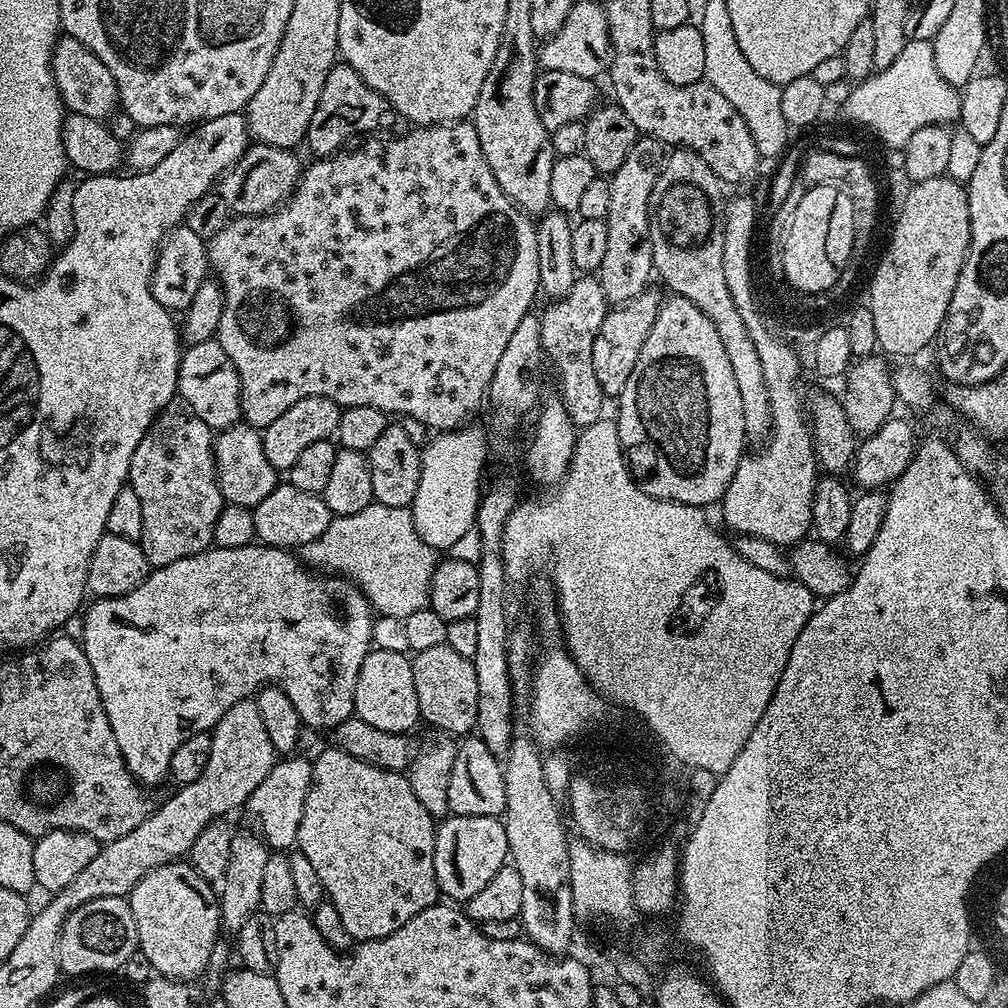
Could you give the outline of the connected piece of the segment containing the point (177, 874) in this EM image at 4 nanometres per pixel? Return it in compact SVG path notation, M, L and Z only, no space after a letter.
M173 862L170 864L163 864L158 866L154 870L150 870L143 876L141 880L132 888L131 892L126 897L130 910L134 914L134 926L136 927L136 933L138 934L138 948L143 954L146 954L147 958L150 958L150 966L153 973L166 976L169 980L178 980L181 982L192 982L192 979L203 977L204 969L208 967L208 964L214 958L212 952L216 948L216 935L222 932L222 925L220 922L220 901L217 893L214 891L213 885L207 880L203 880L191 863L188 862Z

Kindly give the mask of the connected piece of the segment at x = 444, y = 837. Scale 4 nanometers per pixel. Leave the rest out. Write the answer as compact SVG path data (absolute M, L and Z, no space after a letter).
M449 815L439 821L434 846L434 874L436 875L436 885L440 887L441 893L449 901L466 902L470 898L474 898L474 894L478 894L478 890L483 890L486 882L490 882L490 878L494 878L494 874L498 874L498 870L505 867L508 859L506 824L503 819L494 816Z

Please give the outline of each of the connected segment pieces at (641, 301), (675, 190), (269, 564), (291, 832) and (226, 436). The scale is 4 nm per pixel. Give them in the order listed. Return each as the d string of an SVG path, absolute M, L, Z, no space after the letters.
M646 290L630 298L630 302L613 307L602 322L602 330L594 342L594 374L598 374L598 386L602 386L605 397L619 397L630 379L630 370L634 370L634 362L638 362L638 354L642 354L654 318L658 318L662 296L652 291Z
M676 150L676 152L665 159L661 169L660 177L656 180L654 190L650 194L650 238L652 239L652 267L657 277L668 283L669 293L677 296L685 296L687 300L694 302L712 322L714 328L718 330L718 338L722 338L722 346L726 346L726 358L730 358L730 370L734 370L734 382L738 382L738 395L742 398L742 410L744 411L744 434L749 441L763 441L772 431L772 411L770 410L770 390L766 390L766 374L762 374L762 362L758 358L758 350L754 347L754 342L750 339L750 330L746 330L746 322L742 320L742 314L738 314L738 306L734 304L734 298L730 298L730 289L726 286L726 274L722 274L722 246L724 245L724 191L726 185L720 178L719 171L713 165L706 163L697 152L691 150Z
M253 542L237 548L210 547L204 552L194 554L190 558L178 558L178 562L170 562L170 566L152 568L137 588L130 594L121 596L105 596L93 599L83 613L84 634L82 647L90 662L90 670L94 670L94 678L98 682L98 690L102 698L102 706L106 710L106 718L110 718L110 726L114 730L114 738L118 738L118 750L122 750L122 758L135 780L145 786L160 784L168 776L170 757L174 750L199 732L211 732L217 722L239 700L249 699L248 684L252 690L275 685L282 688L286 698L294 702L294 710L300 712L301 721L312 728L328 728L335 730L346 718L354 714L354 686L358 682L358 670L362 670L362 662L373 647L372 622L374 609L363 592L339 574L325 574L313 570L303 559L295 556L287 548L272 548L268 544Z
M300 754L277 759L270 774L254 790L246 805L256 819L255 831L269 849L288 850L296 844L298 826L302 822L302 810L306 806L306 794L312 785L313 761L303 760Z
M243 422L231 424L215 437L216 480L227 503L254 509L266 494L270 494L270 490L276 488L278 469L270 466L266 450L262 448L263 441L261 429Z

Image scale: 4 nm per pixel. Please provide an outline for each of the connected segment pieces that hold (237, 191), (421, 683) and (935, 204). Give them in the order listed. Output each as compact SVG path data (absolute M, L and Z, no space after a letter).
M249 143L244 156L238 158L236 165L229 168L218 181L218 193L226 202L229 213L236 216L263 216L265 212L275 212L281 207L300 183L302 163L296 154L278 146Z
M443 644L415 653L411 661L421 721L432 727L429 729L453 738L469 735L475 729L478 718L478 677L474 674L471 659Z
M945 174L911 185L896 216L888 249L876 264L866 304L874 314L879 351L889 357L912 356L939 337L958 274L968 257L972 241L968 190L959 179L950 177Z

